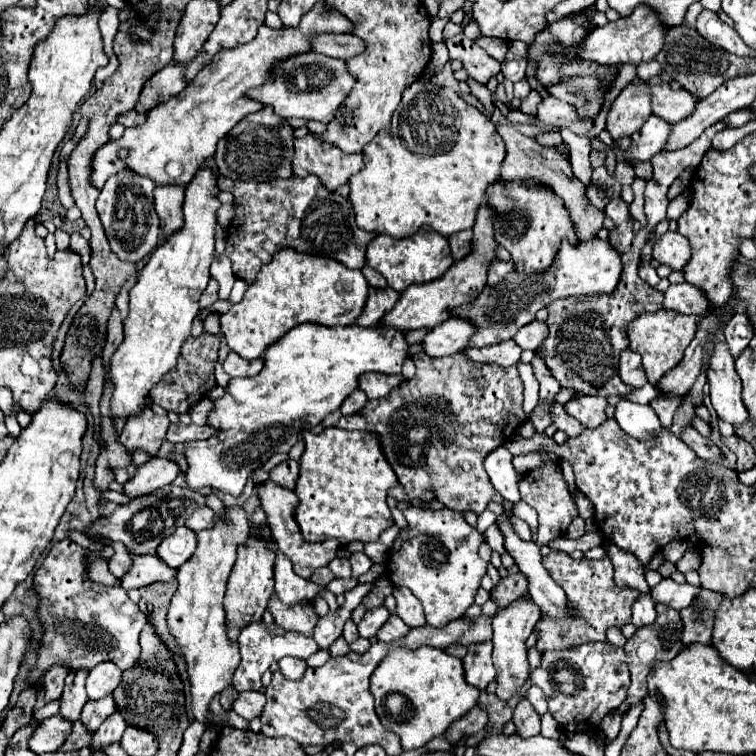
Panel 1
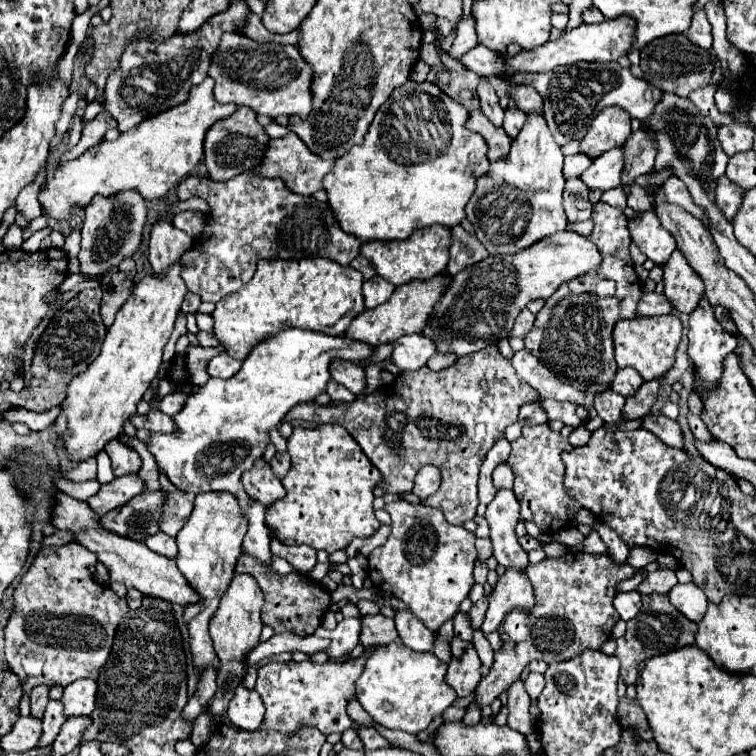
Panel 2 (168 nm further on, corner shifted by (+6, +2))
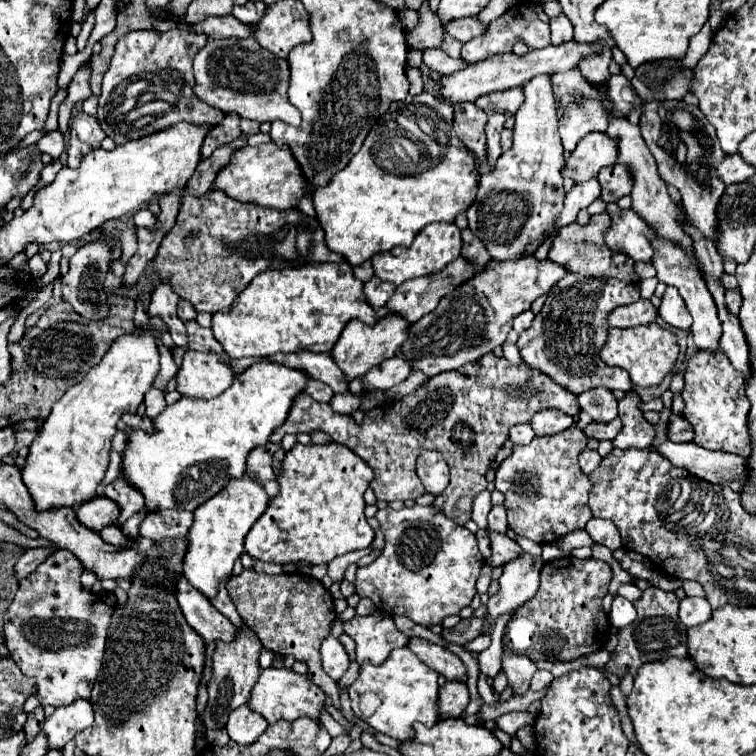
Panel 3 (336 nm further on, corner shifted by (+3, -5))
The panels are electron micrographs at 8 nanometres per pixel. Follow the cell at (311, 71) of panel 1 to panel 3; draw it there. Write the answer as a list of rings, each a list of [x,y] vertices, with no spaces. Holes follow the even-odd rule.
[[[211,38],[195,56],[195,94],[219,108],[221,112],[237,112],[241,118],[257,122],[283,120],[291,126],[301,124],[301,112],[289,102],[289,64],[287,58],[275,56],[255,38],[251,40],[215,40]]]

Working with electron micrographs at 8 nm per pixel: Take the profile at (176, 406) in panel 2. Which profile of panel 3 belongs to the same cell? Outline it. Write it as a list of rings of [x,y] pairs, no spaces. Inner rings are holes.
[[[151,388],[145,396],[145,406],[147,406],[147,416],[153,420],[157,418],[165,408],[167,408],[167,402],[165,402],[165,394],[163,390],[157,390],[157,388]]]

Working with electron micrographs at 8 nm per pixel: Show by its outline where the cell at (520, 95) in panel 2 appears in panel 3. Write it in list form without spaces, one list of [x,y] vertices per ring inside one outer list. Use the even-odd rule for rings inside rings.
[[[511,88],[511,90],[491,92],[487,96],[481,96],[479,100],[475,100],[475,104],[481,110],[499,110],[499,112],[511,112],[511,114],[515,114],[521,108],[523,100],[525,100],[523,88]]]

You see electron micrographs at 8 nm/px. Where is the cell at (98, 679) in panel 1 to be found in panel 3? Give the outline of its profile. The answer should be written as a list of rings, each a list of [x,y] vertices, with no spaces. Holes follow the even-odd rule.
[[[85,698],[75,700],[73,704],[59,706],[53,716],[45,720],[43,730],[49,738],[49,750],[63,748],[69,740],[75,738],[77,732],[93,724],[93,708],[91,702]]]

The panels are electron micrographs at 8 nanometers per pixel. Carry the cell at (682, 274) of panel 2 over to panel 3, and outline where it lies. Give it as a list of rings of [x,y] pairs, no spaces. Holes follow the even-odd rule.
[[[667,286],[665,294],[663,294],[663,300],[661,300],[661,306],[659,306],[659,316],[675,328],[689,330],[691,314],[689,314],[687,306],[683,304],[683,298],[679,296],[675,286]]]

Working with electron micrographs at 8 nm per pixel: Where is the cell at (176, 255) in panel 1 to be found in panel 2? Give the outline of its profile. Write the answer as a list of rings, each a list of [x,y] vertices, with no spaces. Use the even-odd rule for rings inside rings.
[[[174,263],[162,277],[148,275],[136,283],[124,307],[116,313],[114,323],[102,343],[100,355],[88,365],[82,375],[76,375],[62,401],[62,413],[54,421],[54,431],[60,435],[66,455],[74,463],[96,457],[108,441],[122,433],[122,425],[136,413],[136,405],[156,377],[164,345],[174,331],[180,305],[186,295],[186,285],[180,279],[182,265]]]

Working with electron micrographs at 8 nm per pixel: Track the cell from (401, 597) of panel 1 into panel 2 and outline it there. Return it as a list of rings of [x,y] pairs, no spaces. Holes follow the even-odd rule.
[[[398,611],[398,615],[394,617],[396,621],[396,629],[400,635],[400,641],[414,649],[414,651],[432,651],[434,649],[434,633],[410,611]]]

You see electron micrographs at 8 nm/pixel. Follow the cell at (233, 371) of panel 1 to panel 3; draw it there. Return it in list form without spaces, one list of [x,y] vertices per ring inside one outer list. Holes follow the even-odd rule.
[[[187,350],[177,374],[177,390],[191,398],[213,398],[225,392],[233,380],[233,370],[215,352]]]

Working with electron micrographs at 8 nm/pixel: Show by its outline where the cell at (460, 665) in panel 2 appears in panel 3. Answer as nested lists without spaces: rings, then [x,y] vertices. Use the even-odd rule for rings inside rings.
[[[451,680],[445,682],[439,688],[439,712],[441,718],[459,718],[461,712],[467,708],[469,704],[469,690],[467,684],[461,680]]]

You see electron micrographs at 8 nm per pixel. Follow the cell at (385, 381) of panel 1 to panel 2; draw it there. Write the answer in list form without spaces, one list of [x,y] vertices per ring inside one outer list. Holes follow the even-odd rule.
[[[336,361],[336,365],[332,365],[332,379],[336,379],[354,395],[360,395],[366,387],[364,369],[352,361]]]

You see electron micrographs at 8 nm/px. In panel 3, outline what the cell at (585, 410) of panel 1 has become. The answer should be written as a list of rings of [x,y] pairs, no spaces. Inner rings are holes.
[[[549,408],[549,410],[539,410],[533,420],[531,420],[531,426],[535,430],[537,436],[551,436],[551,434],[557,434],[557,432],[563,432],[567,428],[573,426],[573,418],[561,410],[555,410],[555,408]]]

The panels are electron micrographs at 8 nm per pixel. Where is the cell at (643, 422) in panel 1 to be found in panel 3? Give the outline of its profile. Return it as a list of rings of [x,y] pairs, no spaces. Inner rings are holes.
[[[607,388],[587,390],[577,400],[581,410],[587,412],[595,422],[611,422],[617,418],[617,398]]]

